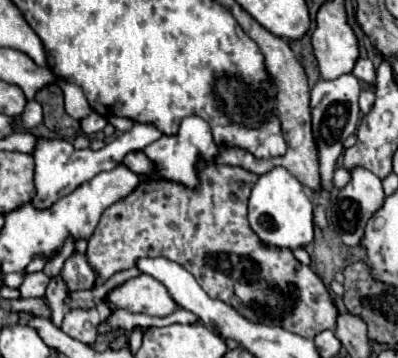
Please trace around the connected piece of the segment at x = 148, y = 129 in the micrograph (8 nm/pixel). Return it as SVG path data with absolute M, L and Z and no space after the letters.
M135 122L129 132L123 132L113 142L109 142L103 150L97 150L97 152L93 152L91 148L77 150L67 140L37 136L37 144L35 144L35 150L33 150L33 156L35 156L35 190L37 190L37 196L33 198L31 204L37 210L49 208L59 198L71 194L77 186L81 186L83 182L91 180L95 174L105 172L105 170L113 170L117 164L123 162L125 154L135 152L135 150L143 150L145 146L149 146L151 142L159 140L159 138L161 138L161 132L157 128L153 128L153 124L141 124L141 122Z

